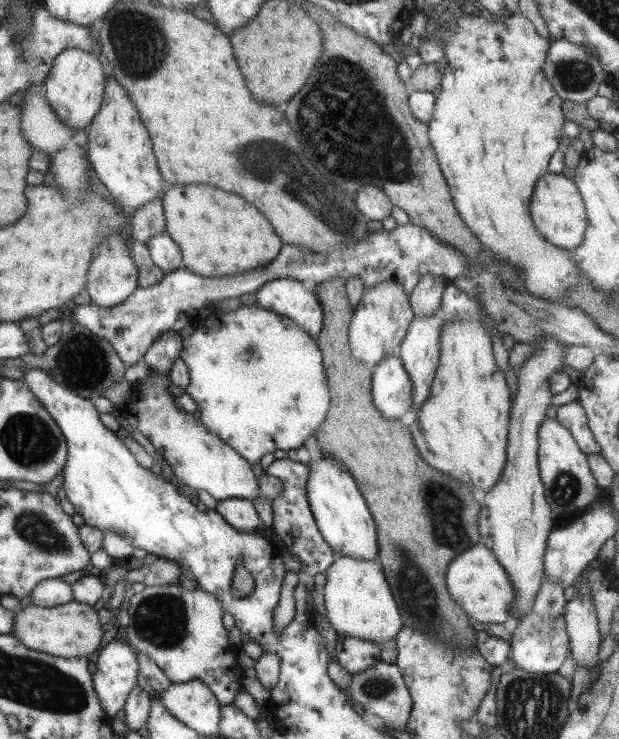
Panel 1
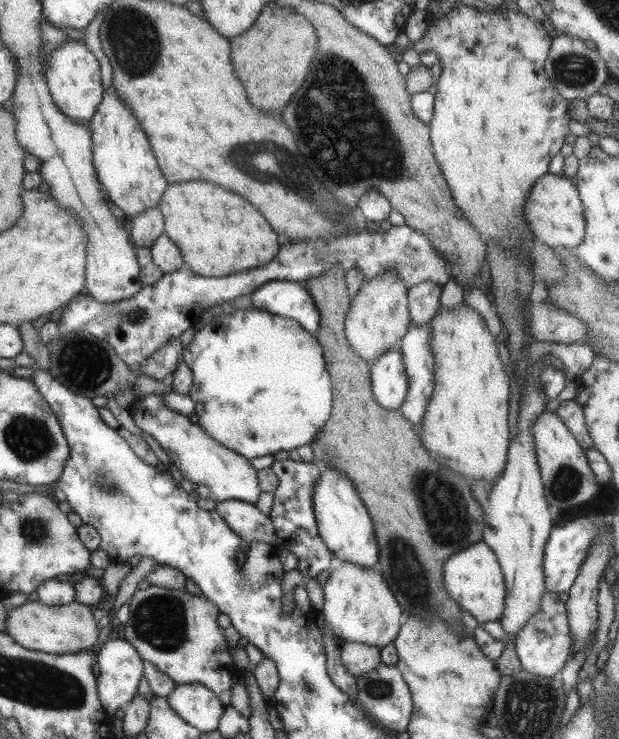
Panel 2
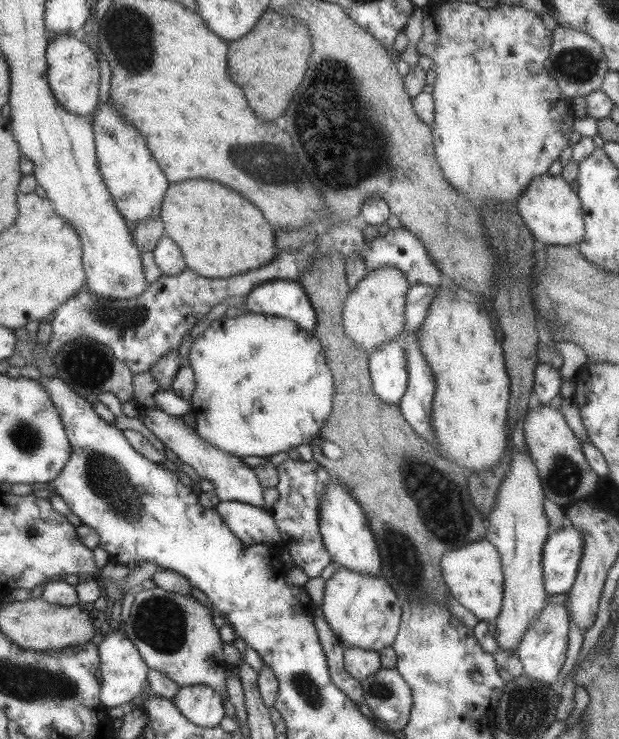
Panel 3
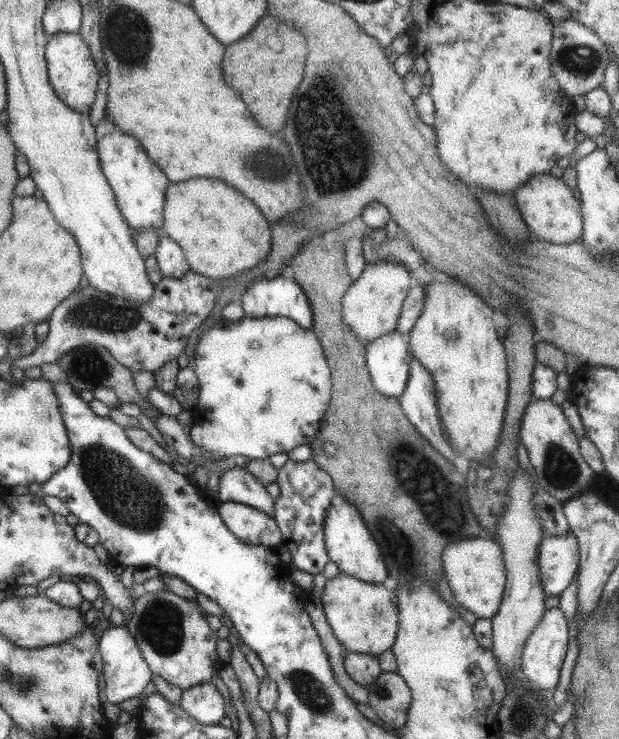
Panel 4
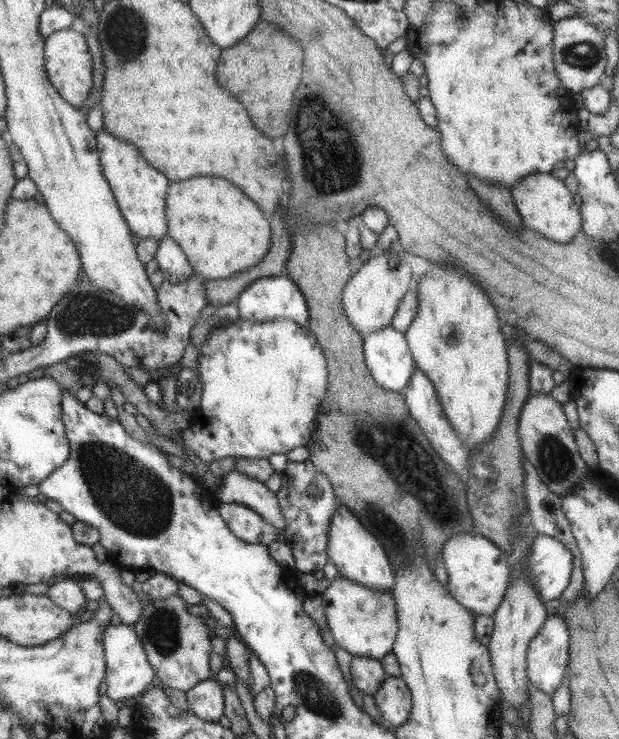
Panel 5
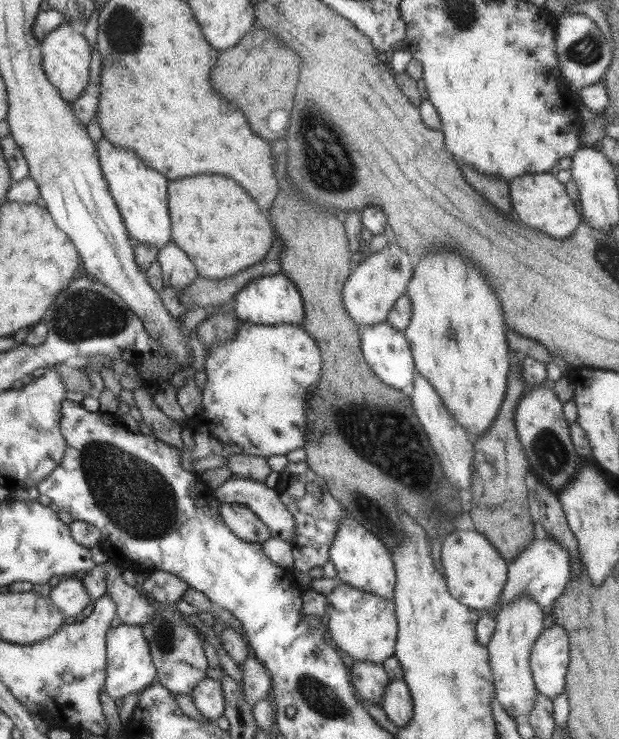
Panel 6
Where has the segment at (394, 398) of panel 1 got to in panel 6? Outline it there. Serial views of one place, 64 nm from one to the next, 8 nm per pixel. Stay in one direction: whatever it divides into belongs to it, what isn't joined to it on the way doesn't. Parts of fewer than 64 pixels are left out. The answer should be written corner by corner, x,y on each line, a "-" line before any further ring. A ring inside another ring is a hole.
385,321
378,322
359,331
359,343
365,364
382,383
393,388
407,388
407,390
411,388
414,374
417,371
402,331
391,328

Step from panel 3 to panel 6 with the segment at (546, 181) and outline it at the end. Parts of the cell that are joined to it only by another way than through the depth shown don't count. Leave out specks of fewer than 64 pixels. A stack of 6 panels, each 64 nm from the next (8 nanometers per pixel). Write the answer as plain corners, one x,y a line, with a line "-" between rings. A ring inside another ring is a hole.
551,173
516,176
507,183
513,216
526,227
543,232
554,239
564,239
571,236
581,221
579,207
567,197
564,185

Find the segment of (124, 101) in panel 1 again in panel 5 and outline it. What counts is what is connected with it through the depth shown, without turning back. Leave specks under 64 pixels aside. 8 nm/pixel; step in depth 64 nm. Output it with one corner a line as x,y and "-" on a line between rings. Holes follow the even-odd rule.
103,128
97,132
95,138
102,175
109,184
130,233
140,239
152,238
160,241
168,231
165,198
170,181
149,166
133,145
113,139

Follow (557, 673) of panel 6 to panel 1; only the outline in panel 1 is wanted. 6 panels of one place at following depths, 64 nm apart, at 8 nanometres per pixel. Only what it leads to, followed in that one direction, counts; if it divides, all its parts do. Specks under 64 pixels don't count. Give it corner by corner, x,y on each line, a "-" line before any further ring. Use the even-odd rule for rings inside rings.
545,574
541,578
539,593
535,595
533,607
529,613
517,623
511,634
510,654
516,668
530,674
551,675
557,673
569,653
569,637
566,633
564,607
566,600
563,597
563,587
551,583

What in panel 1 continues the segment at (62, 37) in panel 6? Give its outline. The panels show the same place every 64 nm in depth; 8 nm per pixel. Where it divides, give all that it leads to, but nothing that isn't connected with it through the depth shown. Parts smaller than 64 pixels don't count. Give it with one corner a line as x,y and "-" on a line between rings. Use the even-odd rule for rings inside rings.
66,48
53,57
53,64
45,76
45,100
63,126
85,130
101,106
105,83
101,63
93,53
85,49

